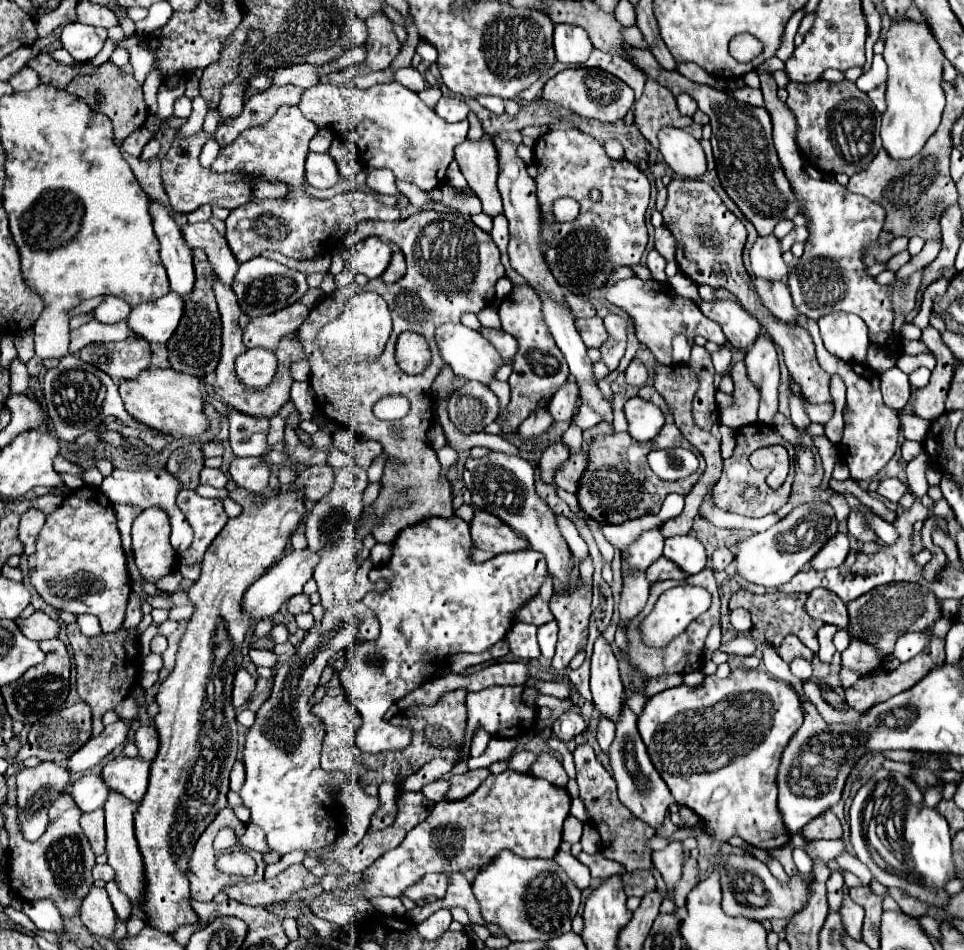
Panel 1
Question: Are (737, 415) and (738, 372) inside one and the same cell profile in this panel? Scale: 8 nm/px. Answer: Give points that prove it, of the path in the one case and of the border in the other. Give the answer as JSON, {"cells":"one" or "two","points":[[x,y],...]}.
{"cells":"one","points":[[740,394]]}

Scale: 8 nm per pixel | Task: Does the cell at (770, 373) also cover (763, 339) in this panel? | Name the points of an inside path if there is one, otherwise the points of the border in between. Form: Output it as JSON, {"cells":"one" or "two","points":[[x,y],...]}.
{"cells":"one","points":[[759,361]]}

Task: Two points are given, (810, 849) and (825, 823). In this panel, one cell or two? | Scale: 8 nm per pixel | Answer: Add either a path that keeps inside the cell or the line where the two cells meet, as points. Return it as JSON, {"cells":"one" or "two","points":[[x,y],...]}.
{"cells":"two","points":[[807,841],[814,841],[819,839],[834,841],[840,839]]}

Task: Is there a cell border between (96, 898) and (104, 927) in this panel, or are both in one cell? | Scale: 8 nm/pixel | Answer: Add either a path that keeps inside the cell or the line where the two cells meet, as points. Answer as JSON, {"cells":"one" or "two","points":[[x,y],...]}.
{"cells":"one","points":[[104,913]]}

